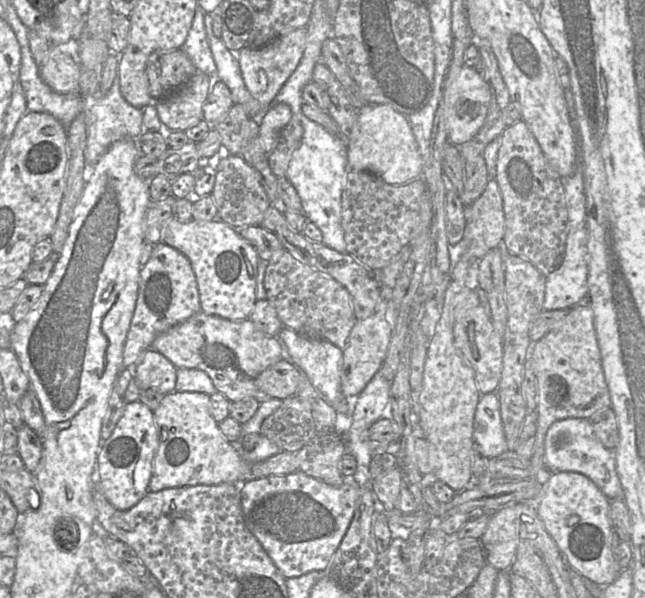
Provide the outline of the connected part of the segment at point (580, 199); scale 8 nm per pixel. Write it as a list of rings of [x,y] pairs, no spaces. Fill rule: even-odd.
[[[583,163],[578,166],[579,175],[570,185],[564,185],[568,211],[564,261],[558,269],[546,277],[543,309],[546,311],[570,309],[585,302],[588,295],[588,233],[586,228],[586,196],[584,192]]]

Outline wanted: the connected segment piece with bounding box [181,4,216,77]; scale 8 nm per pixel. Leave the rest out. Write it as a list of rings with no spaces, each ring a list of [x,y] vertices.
[[[197,4],[191,28],[181,49],[198,71],[214,77],[216,65],[206,37],[204,17],[205,12]]]

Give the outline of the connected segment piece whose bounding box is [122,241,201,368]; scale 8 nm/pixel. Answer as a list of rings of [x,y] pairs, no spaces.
[[[162,241],[154,244],[149,260],[140,269],[136,305],[124,343],[122,367],[133,368],[157,335],[200,310],[197,281],[189,259]]]

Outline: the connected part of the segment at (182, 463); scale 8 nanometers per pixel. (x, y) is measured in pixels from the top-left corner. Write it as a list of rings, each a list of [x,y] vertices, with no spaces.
[[[177,391],[168,393],[164,395],[153,414],[159,445],[153,460],[149,491],[157,492],[166,488],[199,484],[241,485],[249,480],[269,475],[287,475],[298,470],[296,453],[281,452],[253,464],[244,461],[219,430],[218,423],[210,414],[210,398],[205,393]]]

